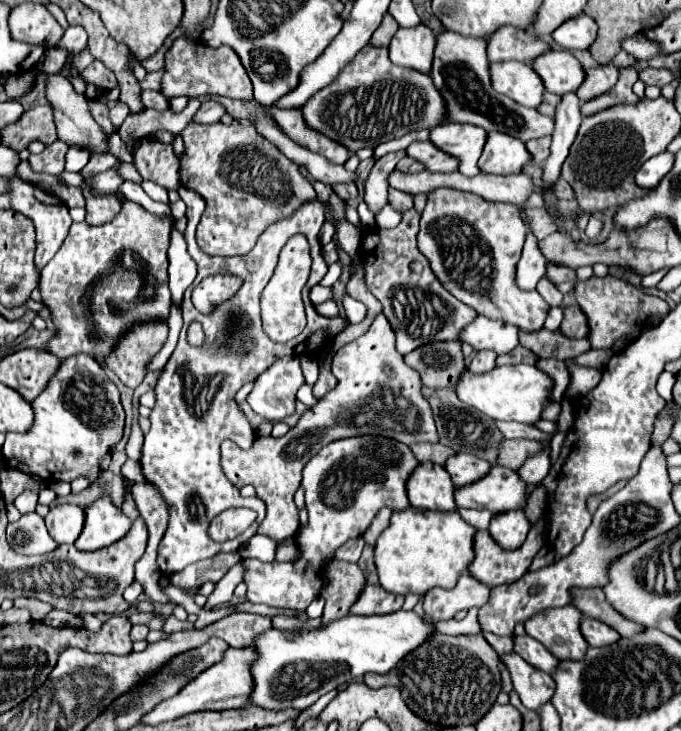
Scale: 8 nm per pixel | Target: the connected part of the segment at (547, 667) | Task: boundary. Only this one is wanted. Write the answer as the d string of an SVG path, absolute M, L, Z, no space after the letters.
M515 636L515 652L537 670L543 670L547 674L553 674L557 670L559 660L531 636Z

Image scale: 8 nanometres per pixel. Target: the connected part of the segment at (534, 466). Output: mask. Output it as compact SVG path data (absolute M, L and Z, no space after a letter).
M543 450L539 456L531 456L531 460L527 460L527 464L523 464L523 468L519 468L519 476L527 482L527 484L539 484L543 480L543 476L549 474L549 452Z

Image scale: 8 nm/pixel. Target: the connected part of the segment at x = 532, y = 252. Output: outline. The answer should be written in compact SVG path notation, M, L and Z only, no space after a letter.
M527 234L523 256L517 264L517 286L521 290L535 290L537 282L545 278L547 274L547 262L543 260L543 254L537 248L537 240L533 234Z

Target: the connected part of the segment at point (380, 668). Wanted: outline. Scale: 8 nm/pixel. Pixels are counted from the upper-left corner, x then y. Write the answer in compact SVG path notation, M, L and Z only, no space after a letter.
M397 610L393 614L383 614L383 616L347 616L341 620L335 620L333 624L305 632L305 634L287 634L281 630L271 630L265 632L265 636L259 636L255 642L255 650L259 652L259 660L255 662L253 676L255 676L255 692L251 694L251 704L269 708L269 710L279 710L279 708L299 708L305 710L309 708L319 696L327 694L335 686L341 686L349 682L349 678L365 676L367 672L375 674L387 674L395 670L395 666L415 648L419 648L423 642L427 642L435 632L435 626L415 612L407 610Z

